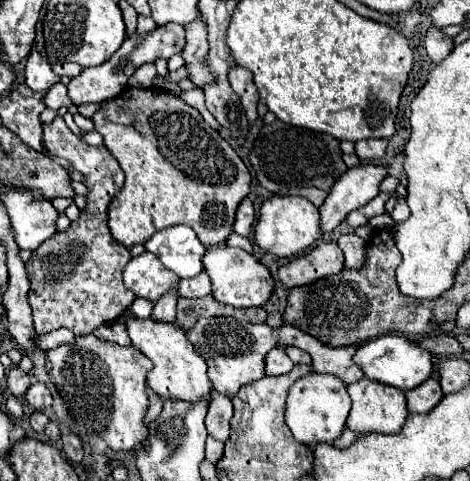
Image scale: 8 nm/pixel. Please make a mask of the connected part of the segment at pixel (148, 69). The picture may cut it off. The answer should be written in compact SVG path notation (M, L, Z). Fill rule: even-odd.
M144 64L142 68L138 68L128 84L134 86L134 88L151 88L154 86L154 78L156 78L156 66L154 64Z

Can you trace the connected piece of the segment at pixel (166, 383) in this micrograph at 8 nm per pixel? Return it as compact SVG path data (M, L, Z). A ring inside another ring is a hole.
M132 316L128 320L128 334L132 338L132 346L144 352L152 362L154 368L148 374L148 386L160 396L168 400L184 400L184 402L208 402L212 400L214 386L208 378L208 364L206 360L194 350L194 346L186 340L184 332L174 324L154 322L150 318L140 320Z

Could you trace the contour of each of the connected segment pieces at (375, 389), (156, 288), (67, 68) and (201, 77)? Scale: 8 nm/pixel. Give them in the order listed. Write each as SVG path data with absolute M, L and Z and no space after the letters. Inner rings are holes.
M362 378L354 384L348 384L348 394L352 398L352 410L350 410L346 426L350 430L354 430L356 434L364 434L364 432L396 434L402 430L406 414L408 414L406 398L404 398L402 390L382 384L382 382L376 382L376 380L370 380L370 378Z
M144 252L142 256L132 258L124 268L124 284L136 296L156 304L164 294L178 290L180 278L174 276L174 272L170 272L164 264L160 264L154 254Z
M72 62L56 64L52 70L54 70L58 76L70 76L70 78L74 78L74 76L78 76L78 74L82 72L82 68L80 68L78 64L72 64Z
M196 16L190 24L186 24L186 48L184 48L184 60L186 68L190 72L190 80L202 88L204 84L212 82L212 74L208 72L204 64L204 56L208 52L208 26L202 20L204 16Z

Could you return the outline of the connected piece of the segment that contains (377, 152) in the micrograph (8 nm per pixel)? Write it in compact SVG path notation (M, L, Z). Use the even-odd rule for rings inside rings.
M360 140L356 142L356 156L364 162L370 162L370 160L378 160L386 154L386 144L388 140Z

